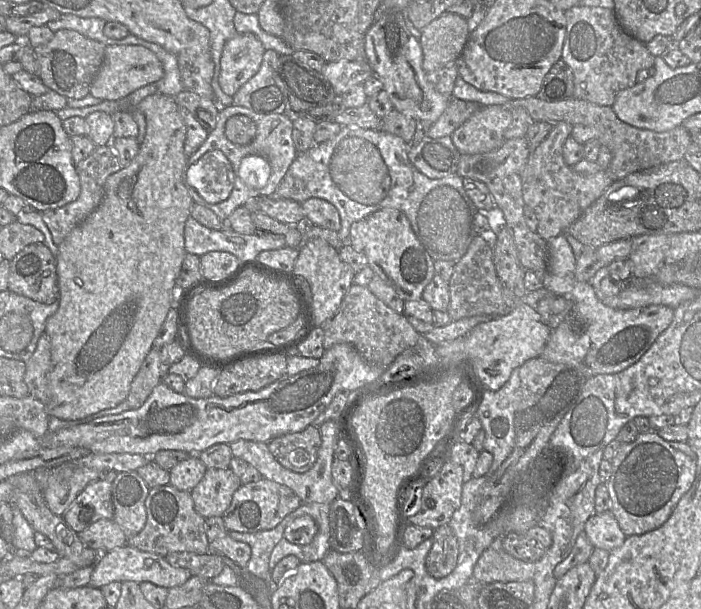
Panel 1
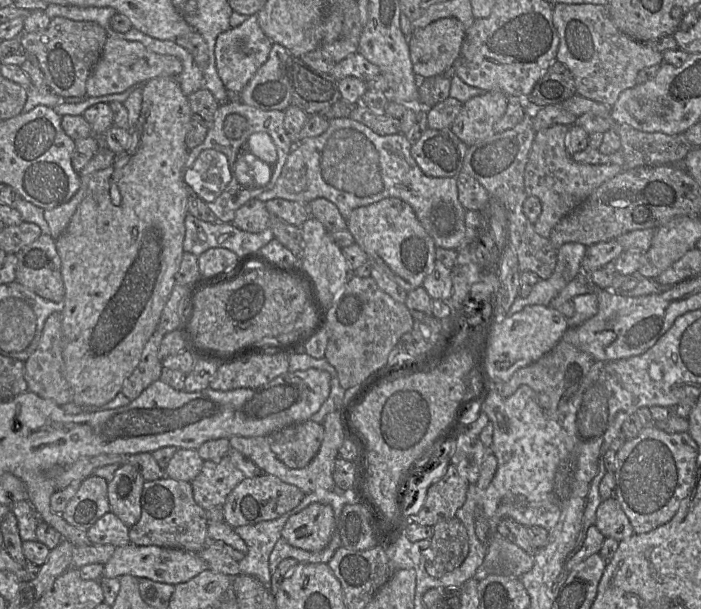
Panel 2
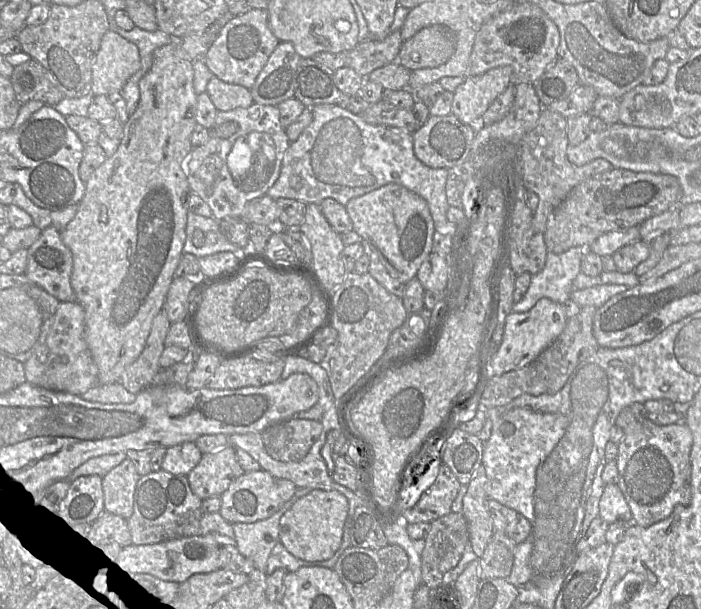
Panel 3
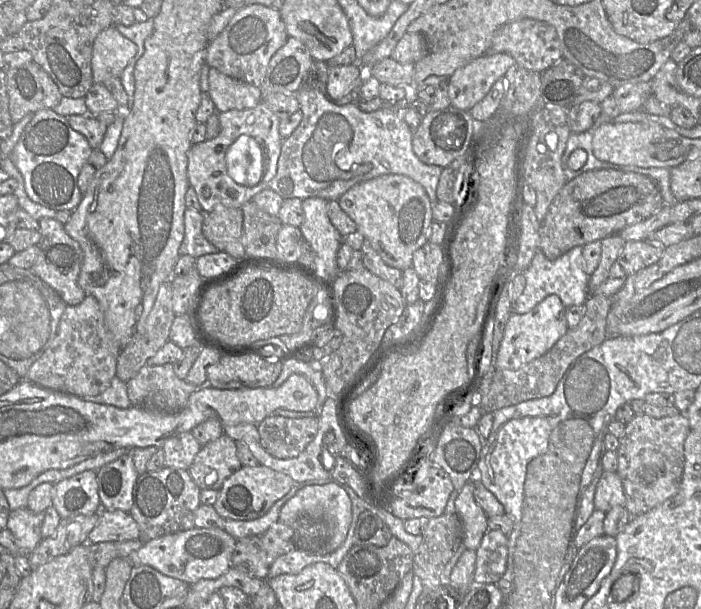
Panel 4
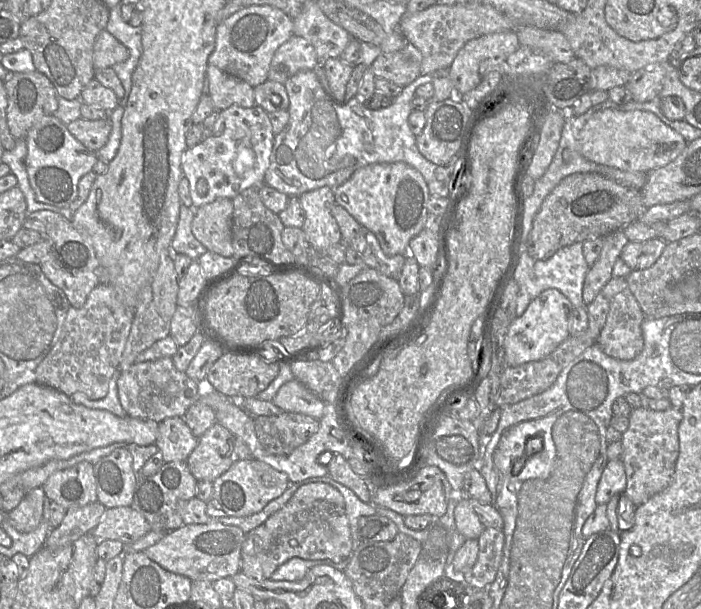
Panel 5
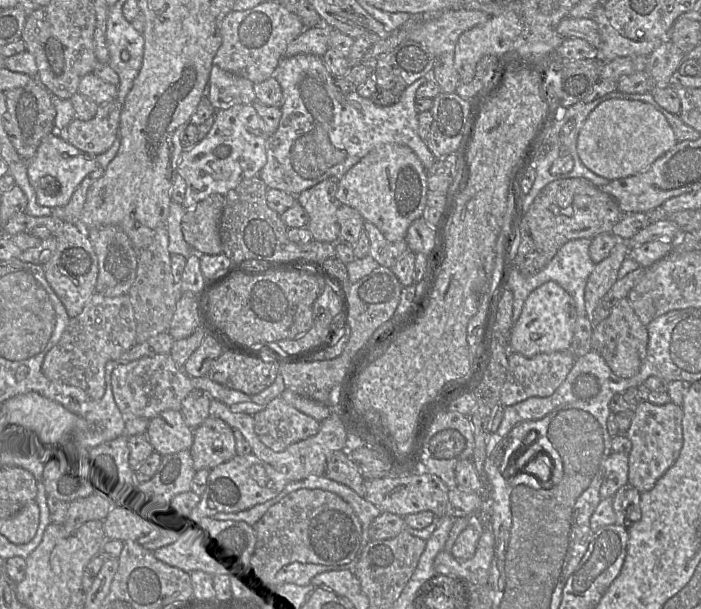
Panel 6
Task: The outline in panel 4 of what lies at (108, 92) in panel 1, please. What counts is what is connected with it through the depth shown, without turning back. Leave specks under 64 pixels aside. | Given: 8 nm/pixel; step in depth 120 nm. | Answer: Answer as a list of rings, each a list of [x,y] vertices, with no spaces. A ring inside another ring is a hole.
[[[114,26],[102,30],[93,44],[93,83],[102,84],[108,78],[120,77],[136,53],[136,44],[125,38]]]

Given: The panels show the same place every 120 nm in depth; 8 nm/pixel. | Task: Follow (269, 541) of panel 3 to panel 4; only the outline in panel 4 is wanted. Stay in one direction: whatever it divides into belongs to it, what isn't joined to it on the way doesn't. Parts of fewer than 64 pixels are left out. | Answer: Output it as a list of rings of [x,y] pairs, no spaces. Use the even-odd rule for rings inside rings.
[[[295,482],[295,485],[291,488],[291,490],[284,497],[277,500],[269,511],[260,518],[254,520],[225,519],[225,531],[236,540],[264,533],[272,524],[279,521],[281,508],[297,493],[299,489],[301,489],[301,487],[299,487],[299,483]]]

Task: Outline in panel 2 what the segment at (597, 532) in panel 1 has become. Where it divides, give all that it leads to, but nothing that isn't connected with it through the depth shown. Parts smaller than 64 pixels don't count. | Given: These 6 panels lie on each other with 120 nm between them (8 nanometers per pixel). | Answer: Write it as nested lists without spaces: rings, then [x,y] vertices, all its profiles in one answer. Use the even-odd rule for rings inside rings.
[[[614,496],[601,501],[596,510],[595,525],[604,538],[614,538],[619,542],[635,534],[628,517]]]

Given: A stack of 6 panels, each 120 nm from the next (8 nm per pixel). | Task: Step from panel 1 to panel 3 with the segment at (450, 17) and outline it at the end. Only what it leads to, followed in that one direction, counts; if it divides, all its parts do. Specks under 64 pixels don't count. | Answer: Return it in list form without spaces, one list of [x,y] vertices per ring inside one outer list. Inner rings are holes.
[[[434,24],[404,41],[397,61],[411,71],[436,68],[446,63],[454,52],[454,32],[445,25]]]

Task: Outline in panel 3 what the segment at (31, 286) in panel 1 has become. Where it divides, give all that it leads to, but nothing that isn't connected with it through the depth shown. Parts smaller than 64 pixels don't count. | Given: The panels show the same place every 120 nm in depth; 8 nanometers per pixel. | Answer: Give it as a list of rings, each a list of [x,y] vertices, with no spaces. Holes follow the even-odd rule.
[[[52,225],[41,230],[38,239],[28,248],[25,275],[55,297],[60,303],[74,302],[71,286],[73,257]]]

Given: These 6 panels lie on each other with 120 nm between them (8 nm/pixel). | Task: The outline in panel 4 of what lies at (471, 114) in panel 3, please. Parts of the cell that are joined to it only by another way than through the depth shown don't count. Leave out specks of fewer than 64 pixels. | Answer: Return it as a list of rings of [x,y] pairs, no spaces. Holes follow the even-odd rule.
[[[496,53],[483,54],[459,67],[448,78],[451,105],[470,111],[515,63],[516,61],[511,55]]]

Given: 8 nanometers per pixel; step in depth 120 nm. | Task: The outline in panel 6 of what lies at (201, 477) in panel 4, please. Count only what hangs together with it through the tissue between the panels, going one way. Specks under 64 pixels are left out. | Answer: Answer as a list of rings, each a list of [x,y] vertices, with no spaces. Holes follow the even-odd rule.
[[[209,416],[193,430],[190,453],[195,471],[211,470],[233,459],[237,455],[233,428],[222,419]]]

